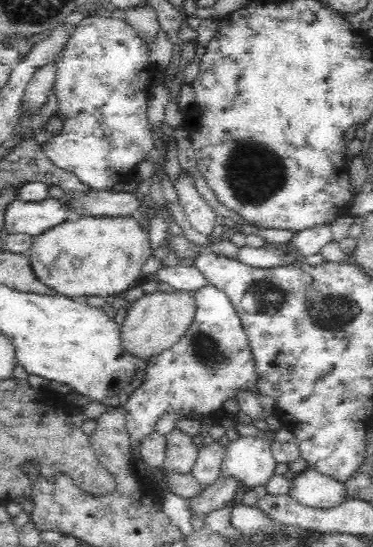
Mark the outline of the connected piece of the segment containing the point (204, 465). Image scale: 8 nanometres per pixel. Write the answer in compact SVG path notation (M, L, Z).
M214 440L207 445L202 445L200 456L191 470L198 484L212 485L223 473L223 462L227 460L228 455L228 448Z

